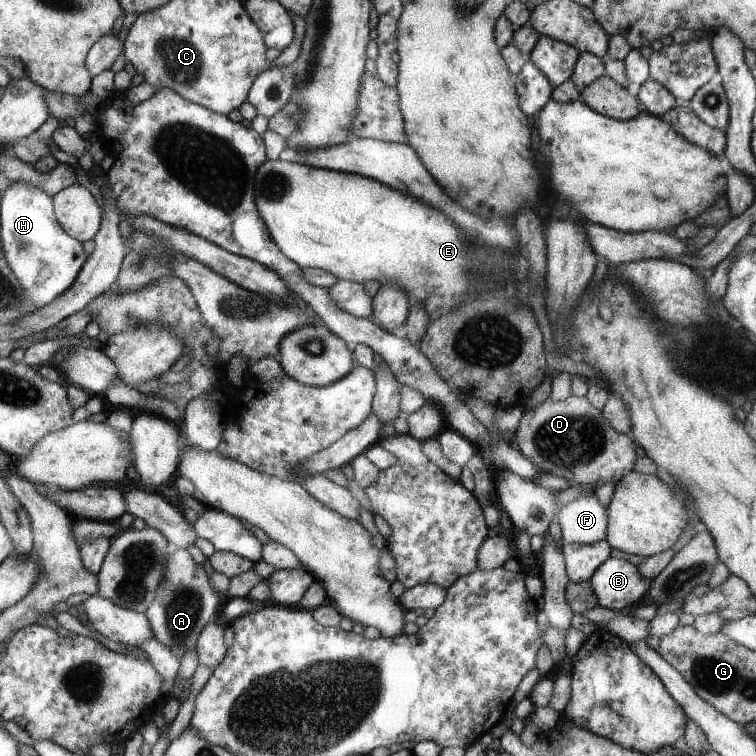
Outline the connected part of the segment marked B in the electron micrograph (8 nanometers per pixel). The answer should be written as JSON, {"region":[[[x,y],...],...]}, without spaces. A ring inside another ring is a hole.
{"region":[[[610,556],[590,577],[589,583],[600,606],[620,610],[642,602],[647,596],[651,580],[642,578],[639,567],[630,561]]]}

